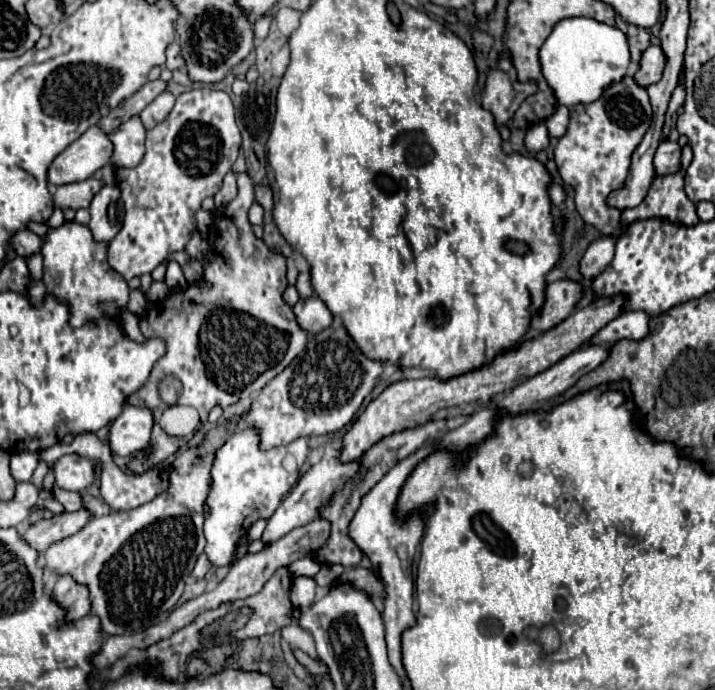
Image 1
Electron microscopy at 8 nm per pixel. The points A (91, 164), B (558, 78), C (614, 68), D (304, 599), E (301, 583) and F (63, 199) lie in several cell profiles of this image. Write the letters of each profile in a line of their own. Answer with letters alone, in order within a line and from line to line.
A
B C
D E
F

